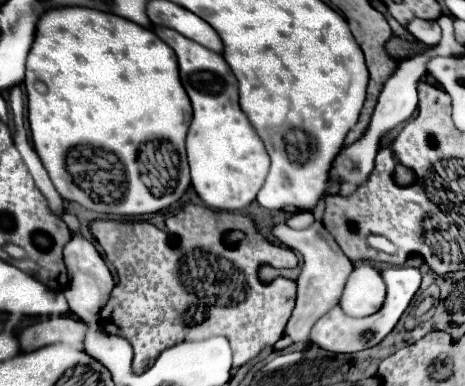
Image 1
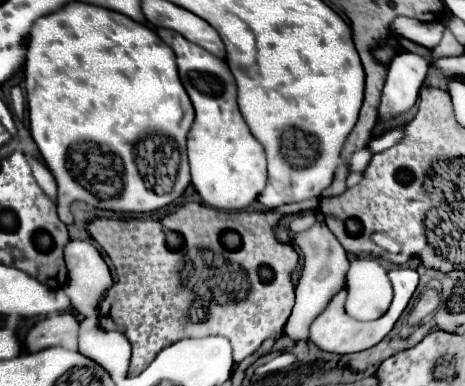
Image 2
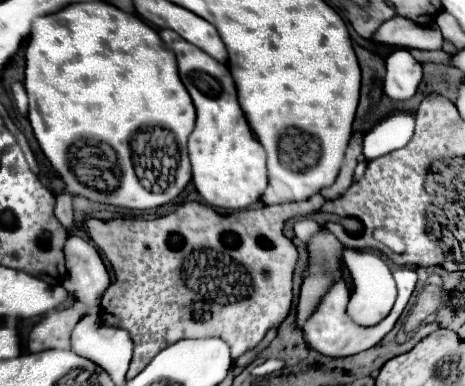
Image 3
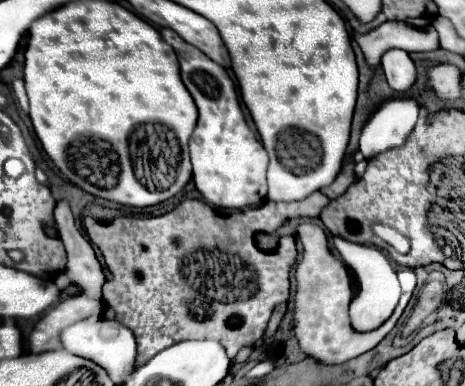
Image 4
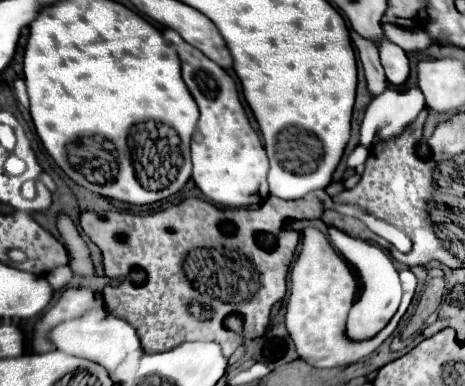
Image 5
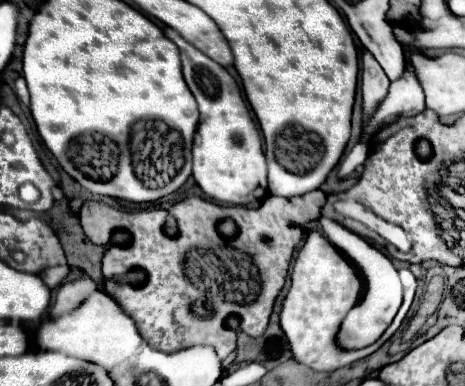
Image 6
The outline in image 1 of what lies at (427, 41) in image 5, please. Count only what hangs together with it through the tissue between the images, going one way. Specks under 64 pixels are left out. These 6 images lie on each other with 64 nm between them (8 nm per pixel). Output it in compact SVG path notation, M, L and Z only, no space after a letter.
M416 18L406 28L408 28L408 32L414 38L418 38L420 42L424 42L428 46L436 46L440 42L440 26L434 20L420 20L420 18Z

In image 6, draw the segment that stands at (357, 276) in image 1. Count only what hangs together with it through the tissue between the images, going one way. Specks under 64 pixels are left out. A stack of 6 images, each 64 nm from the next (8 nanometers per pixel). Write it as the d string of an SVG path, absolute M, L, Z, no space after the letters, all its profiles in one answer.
M320 218L320 222L322 222L326 238L338 250L342 250L356 264L356 268L364 274L366 292L364 292L362 300L348 312L348 316L344 318L342 328L338 332L338 344L342 348L348 348L348 350L364 348L364 346L376 342L382 336L382 332L394 320L394 316L396 316L396 312L402 304L402 284L400 284L400 278L398 278L398 270L394 268L394 264L390 262L390 258L386 254L382 254L378 248L368 244L364 238L352 234L350 230L340 226L338 222L328 220L328 218Z

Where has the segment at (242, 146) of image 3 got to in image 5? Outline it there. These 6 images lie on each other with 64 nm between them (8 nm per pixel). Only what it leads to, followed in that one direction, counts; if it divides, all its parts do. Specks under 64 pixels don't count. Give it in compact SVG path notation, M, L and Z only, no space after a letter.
M170 28L162 30L164 38L174 44L182 60L182 78L200 108L200 120L192 136L192 178L210 204L222 208L242 208L262 204L268 194L266 174L268 156L260 136L252 130L244 106L240 102L234 80L198 48L190 46Z

